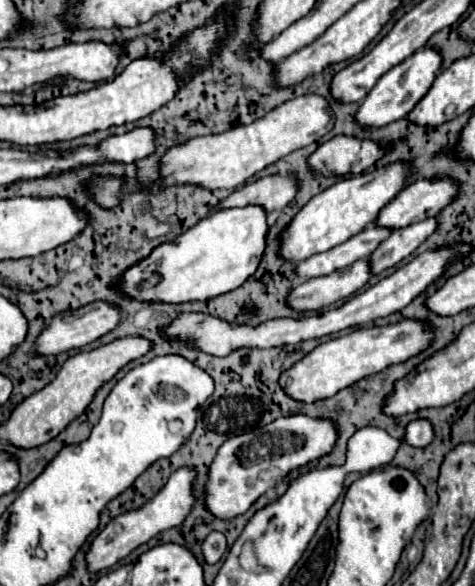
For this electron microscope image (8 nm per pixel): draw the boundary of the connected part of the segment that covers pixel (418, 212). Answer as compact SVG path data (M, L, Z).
M417 180L403 188L375 218L375 226L397 230L437 216L451 200L459 184L455 180Z

